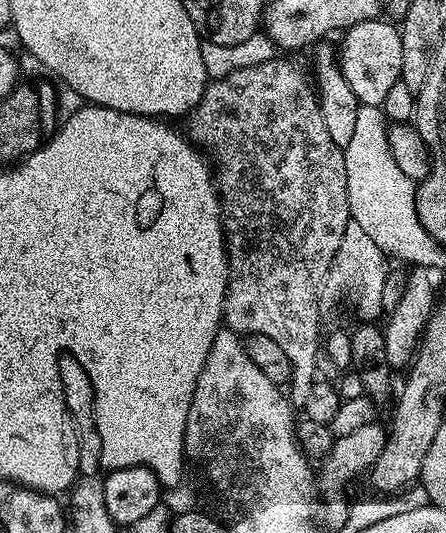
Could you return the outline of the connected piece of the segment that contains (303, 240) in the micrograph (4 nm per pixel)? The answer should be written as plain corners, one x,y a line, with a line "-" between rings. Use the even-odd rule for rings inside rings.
281,57
213,79
200,104
185,119
184,130
212,163
222,203
222,225
230,264
230,286
222,309
225,329
239,336
268,336
268,340
283,350
292,371
288,397
293,409
302,412
316,381
320,343
324,338
322,286
351,216
343,147
337,146
328,133
311,79
309,82
292,63

